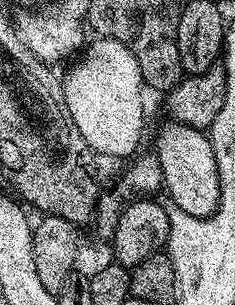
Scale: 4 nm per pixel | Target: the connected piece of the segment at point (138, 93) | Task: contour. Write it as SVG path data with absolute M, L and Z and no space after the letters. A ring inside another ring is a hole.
M97 37L94 42L93 46L90 44L80 54L81 61L74 60L68 66L69 74L64 74L63 84L67 107L71 111L71 119L75 119L75 127L79 127L79 135L87 139L94 154L101 156L102 153L105 157L129 159L138 152L136 149L140 147L141 136L145 133L145 93L147 94L145 80L141 78L135 55L131 55L131 51L123 47L123 43L106 37Z

